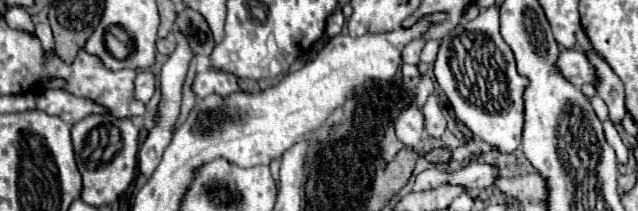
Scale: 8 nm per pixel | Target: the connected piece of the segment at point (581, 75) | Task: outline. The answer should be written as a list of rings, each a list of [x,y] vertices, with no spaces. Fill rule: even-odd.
[[[562,49],[558,55],[558,71],[562,73],[562,77],[566,77],[576,87],[596,81],[594,69],[582,51]]]

